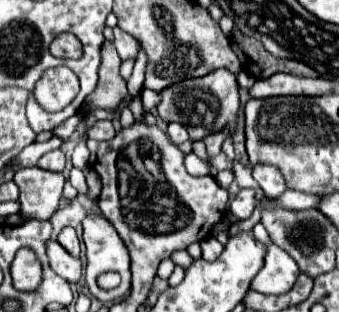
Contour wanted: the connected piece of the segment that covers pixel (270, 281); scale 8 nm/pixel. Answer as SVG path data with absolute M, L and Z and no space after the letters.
M261 222L254 226L253 233L258 241L268 244L268 250L266 250L264 268L258 272L258 276L250 284L252 290L256 290L260 294L268 294L268 296L290 292L300 274L298 264L282 248L272 244L272 240Z

